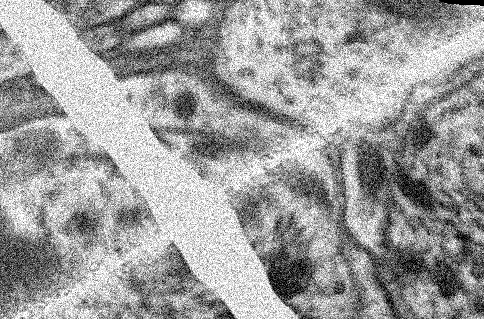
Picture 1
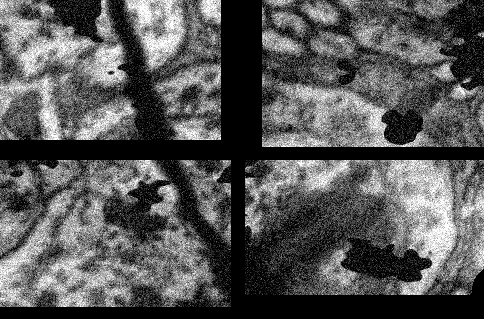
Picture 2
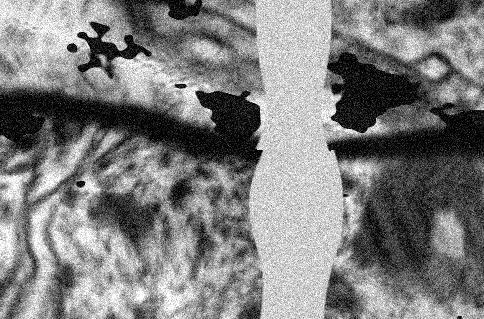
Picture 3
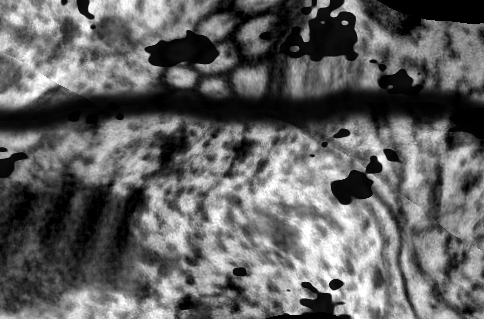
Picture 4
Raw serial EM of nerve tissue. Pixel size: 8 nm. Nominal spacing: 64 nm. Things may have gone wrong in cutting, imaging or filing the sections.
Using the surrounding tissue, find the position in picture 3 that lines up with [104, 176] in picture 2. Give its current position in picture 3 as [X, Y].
[98, 175]

